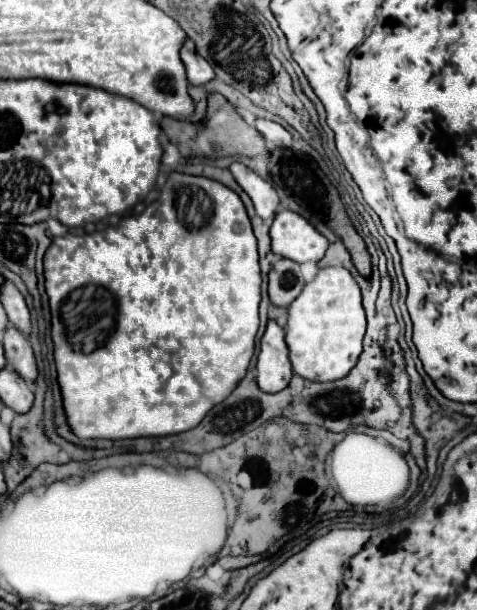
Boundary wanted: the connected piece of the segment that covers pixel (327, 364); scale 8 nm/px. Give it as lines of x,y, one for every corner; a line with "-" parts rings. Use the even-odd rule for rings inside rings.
323,267
289,307
287,335
293,371
311,381
341,379
355,367
365,335
361,289
345,267

